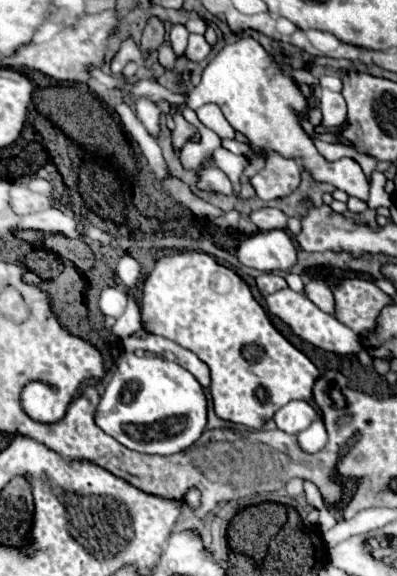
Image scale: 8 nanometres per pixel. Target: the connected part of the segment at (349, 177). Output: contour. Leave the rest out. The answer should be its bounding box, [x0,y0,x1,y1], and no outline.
[188,38,368,200]

